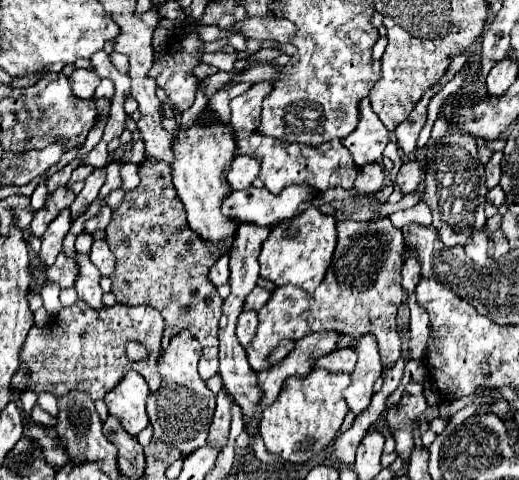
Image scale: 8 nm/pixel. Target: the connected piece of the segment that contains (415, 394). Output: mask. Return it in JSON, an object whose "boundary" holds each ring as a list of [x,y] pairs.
{"boundary":[[[410,381],[405,386],[404,398],[396,408],[388,411],[386,420],[389,430],[396,438],[396,452],[408,460],[414,450],[413,428],[428,407],[422,384]]]}

